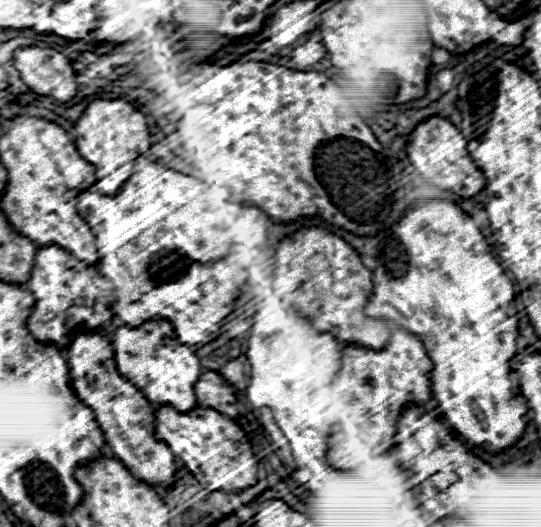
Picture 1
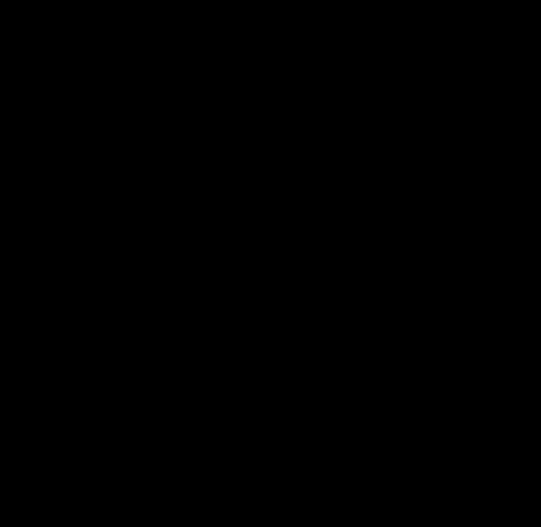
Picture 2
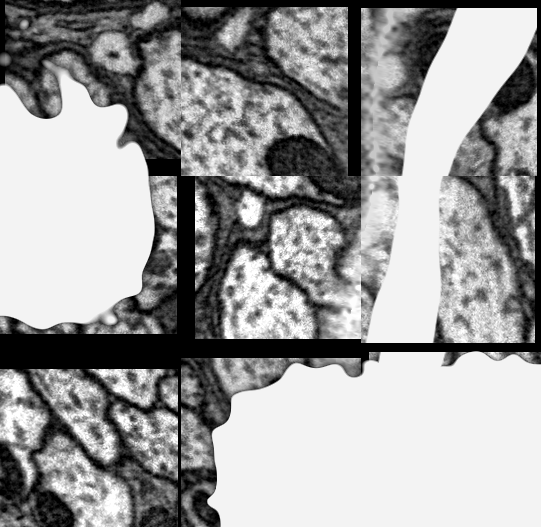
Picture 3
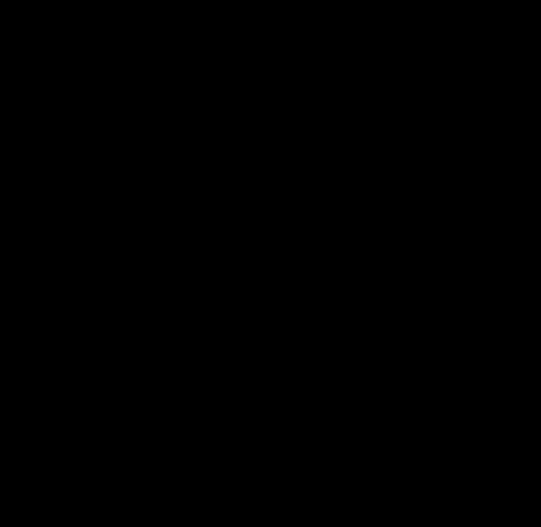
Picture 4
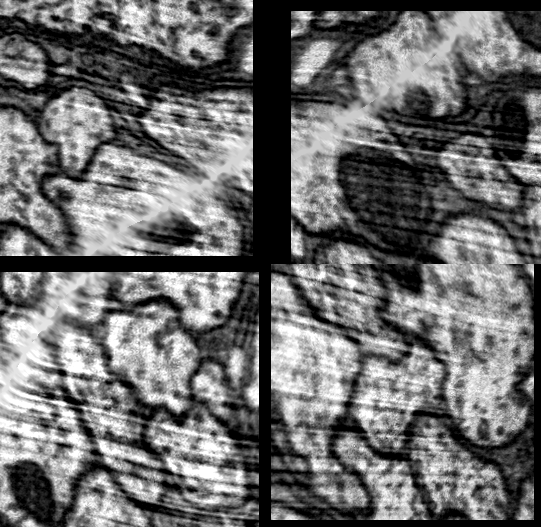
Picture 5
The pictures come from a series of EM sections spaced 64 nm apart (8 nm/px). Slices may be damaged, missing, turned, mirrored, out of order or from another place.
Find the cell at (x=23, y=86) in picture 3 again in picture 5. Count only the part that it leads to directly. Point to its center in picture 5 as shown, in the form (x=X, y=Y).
(x=11, y=159)

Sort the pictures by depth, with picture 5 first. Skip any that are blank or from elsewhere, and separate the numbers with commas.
5, 1, 3

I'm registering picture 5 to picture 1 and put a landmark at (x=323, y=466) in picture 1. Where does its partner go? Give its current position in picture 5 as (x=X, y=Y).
(x=321, y=452)

